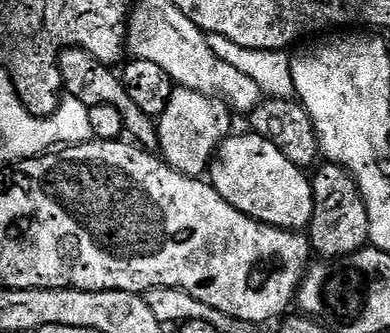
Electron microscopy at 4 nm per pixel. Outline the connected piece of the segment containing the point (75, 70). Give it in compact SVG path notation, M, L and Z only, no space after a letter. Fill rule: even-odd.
M67 49L59 57L61 68L61 86L72 98L87 108L97 104L114 106L119 111L122 118L122 125L130 140L136 141L147 151L156 152L158 150L157 123L154 116L143 113L131 97L127 97L127 89L121 84L120 74L110 64L101 63L91 53L80 49ZM114 71L114 72L113 72Z

